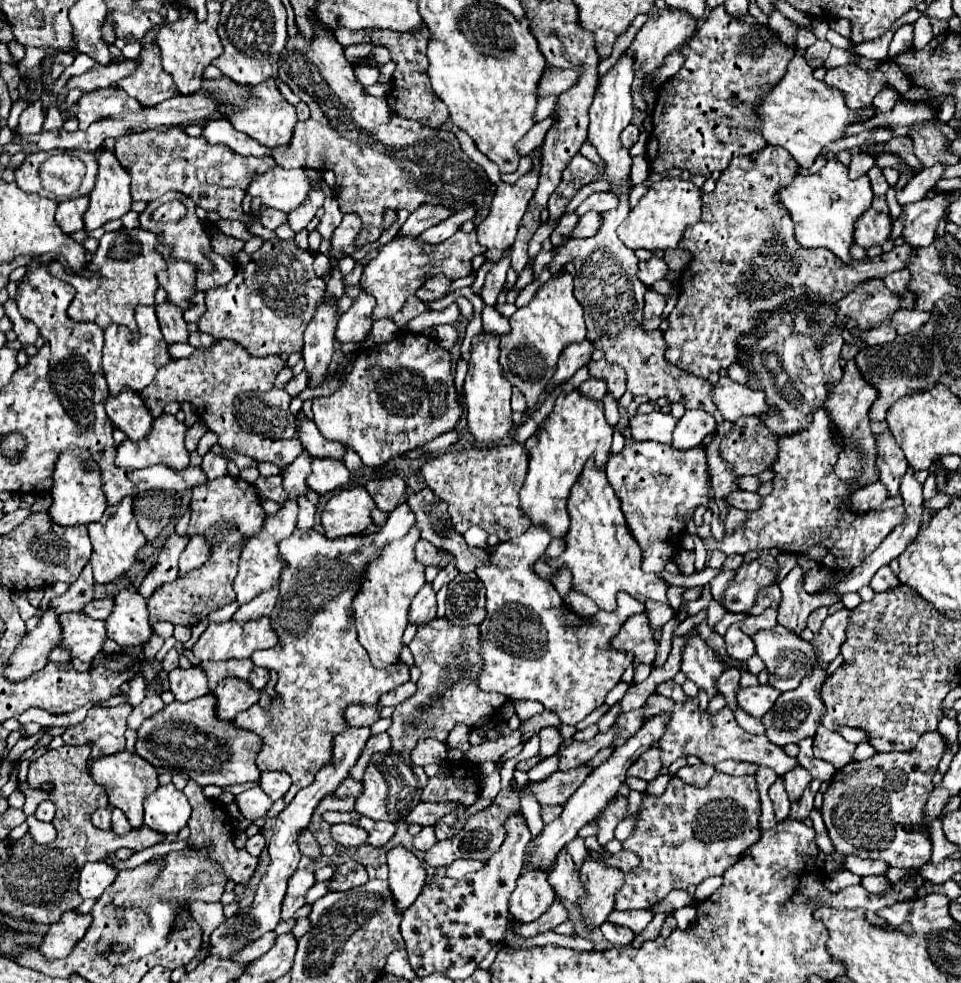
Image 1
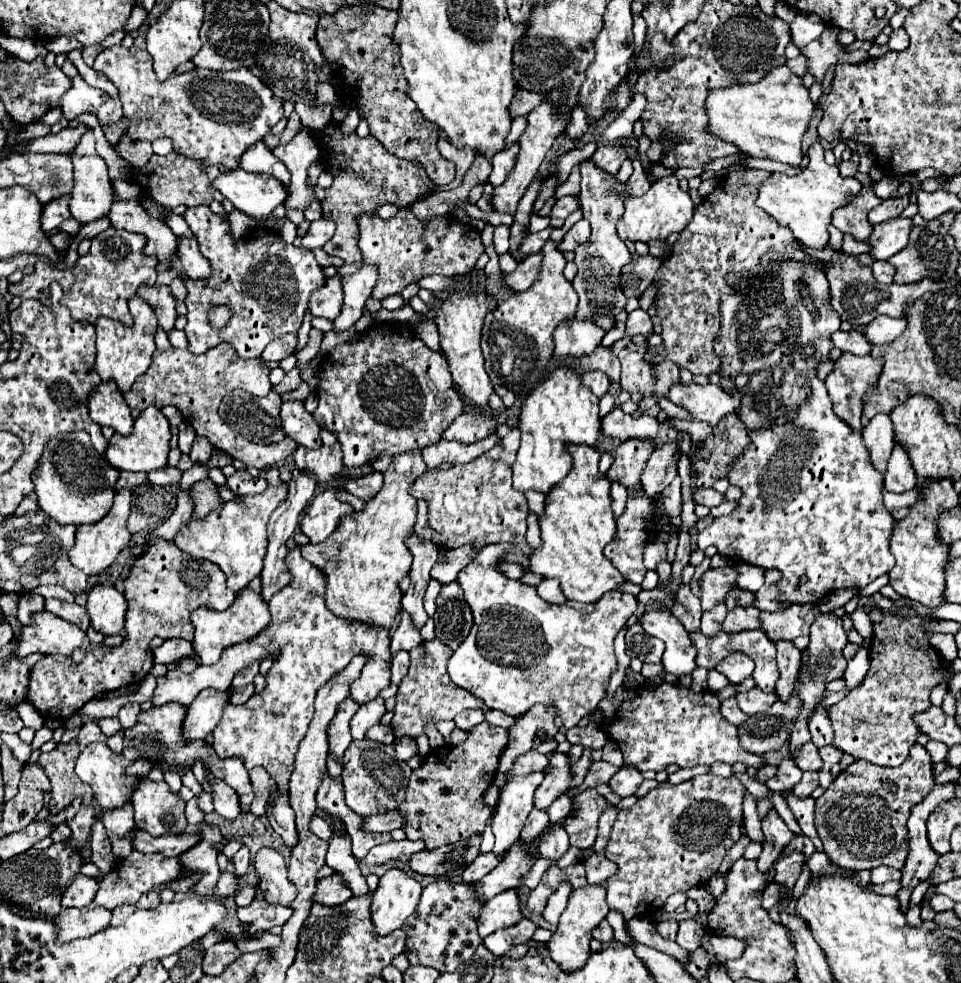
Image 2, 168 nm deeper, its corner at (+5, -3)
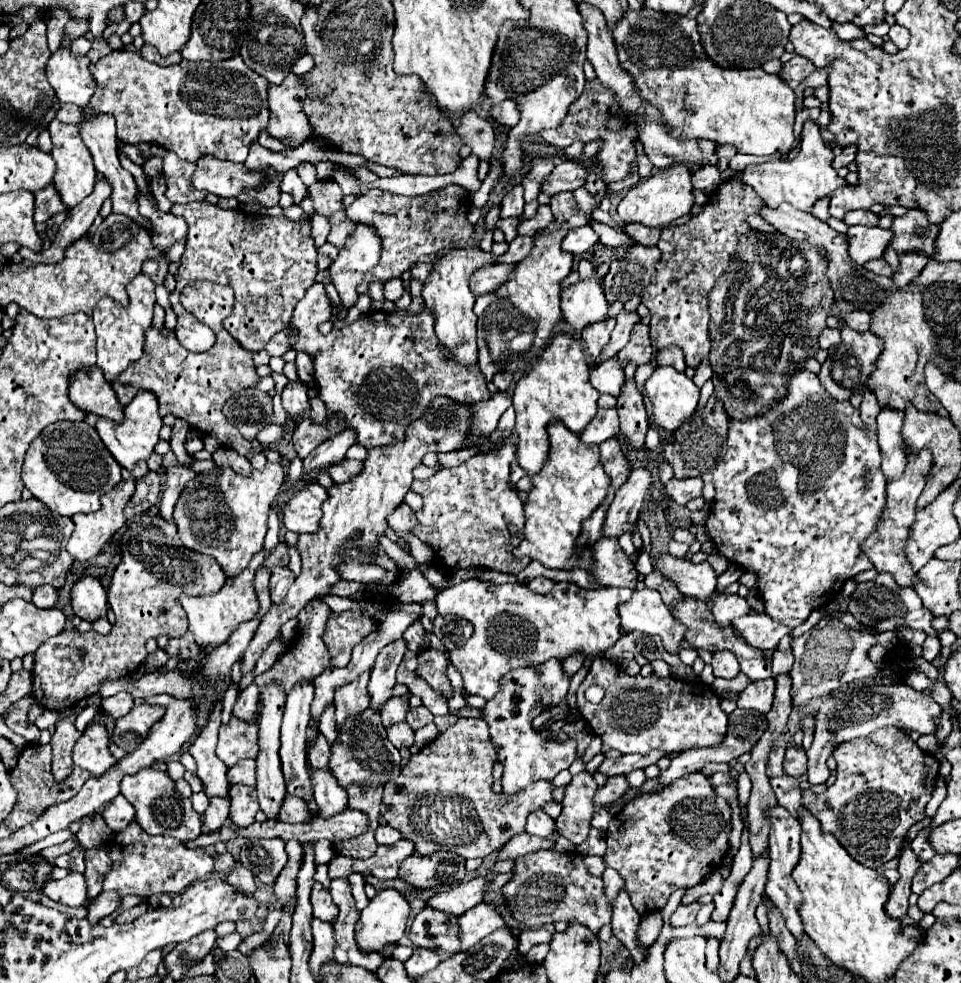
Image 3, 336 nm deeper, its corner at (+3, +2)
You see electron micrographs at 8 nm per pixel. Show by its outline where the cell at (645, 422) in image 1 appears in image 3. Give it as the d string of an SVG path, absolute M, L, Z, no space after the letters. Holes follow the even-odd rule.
M598 409L596 417L586 425L586 429L578 435L584 443L600 445L602 441L618 435L618 415L616 409Z

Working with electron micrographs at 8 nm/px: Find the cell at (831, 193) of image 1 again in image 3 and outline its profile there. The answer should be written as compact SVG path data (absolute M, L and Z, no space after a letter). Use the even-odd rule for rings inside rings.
M806 119L798 155L788 161L766 161L762 165L748 165L742 171L742 183L750 185L758 193L758 197L770 207L778 207L780 203L786 201L792 207L810 211L818 197L822 197L826 193L834 193L834 189L846 185L846 181L842 177L838 177L838 173L834 171L832 159L834 159L834 153L824 143L824 139L820 135L820 125L812 119Z

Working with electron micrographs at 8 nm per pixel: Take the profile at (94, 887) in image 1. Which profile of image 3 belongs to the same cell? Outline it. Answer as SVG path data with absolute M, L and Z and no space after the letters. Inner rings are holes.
M70 873L60 881L46 881L42 893L46 893L46 897L50 897L52 901L58 901L70 907L80 907L86 903L84 875Z

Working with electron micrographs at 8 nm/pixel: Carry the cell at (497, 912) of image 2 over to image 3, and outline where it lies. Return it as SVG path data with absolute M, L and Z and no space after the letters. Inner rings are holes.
M488 903L468 909L462 917L458 917L458 925L460 925L460 929L458 929L460 951L470 949L472 945L476 945L480 939L490 935L492 931L506 927L502 917Z

